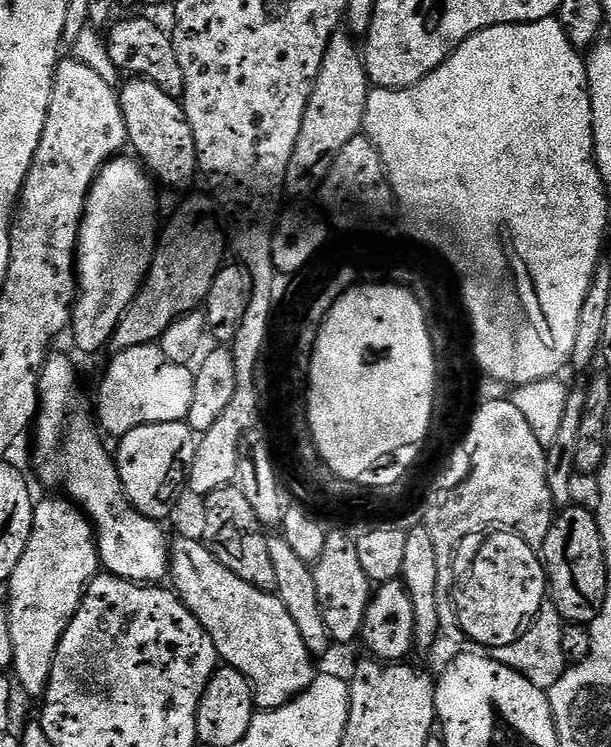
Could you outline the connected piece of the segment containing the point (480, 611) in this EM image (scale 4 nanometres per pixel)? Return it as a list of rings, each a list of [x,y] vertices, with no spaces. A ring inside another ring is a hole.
[[[492,530],[475,542],[461,544],[454,557],[455,568],[460,628],[476,643],[473,645],[481,649],[491,650],[518,642],[546,607],[550,589],[541,553],[516,532]]]

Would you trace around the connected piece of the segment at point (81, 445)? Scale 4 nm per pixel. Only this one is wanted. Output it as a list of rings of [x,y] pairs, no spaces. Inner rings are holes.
[[[53,351],[48,359],[44,361],[44,367],[40,369],[40,406],[38,415],[34,421],[34,433],[36,432],[36,476],[48,488],[56,488],[61,484],[64,487],[63,495],[71,500],[73,504],[79,506],[84,515],[92,521],[94,531],[96,533],[96,544],[100,547],[100,562],[105,573],[113,576],[121,576],[124,580],[135,580],[138,584],[146,584],[149,586],[156,586],[161,583],[160,580],[169,575],[170,572],[170,540],[169,537],[164,537],[164,532],[157,521],[152,520],[149,516],[144,516],[128,501],[128,495],[124,493],[124,487],[120,481],[120,475],[116,469],[116,461],[113,453],[104,449],[105,437],[102,435],[102,429],[94,415],[93,405],[84,397],[84,392],[80,389],[80,376],[76,373],[76,364],[68,356],[63,356],[62,353]]]

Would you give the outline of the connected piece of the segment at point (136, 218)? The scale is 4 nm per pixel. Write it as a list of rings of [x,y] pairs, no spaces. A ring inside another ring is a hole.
[[[122,159],[109,160],[96,175],[84,207],[84,221],[80,224],[76,258],[78,291],[70,333],[73,342],[84,352],[109,347],[122,314],[126,314],[144,277],[148,275],[158,243],[153,181],[139,159]]]

